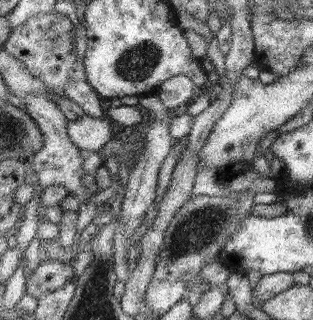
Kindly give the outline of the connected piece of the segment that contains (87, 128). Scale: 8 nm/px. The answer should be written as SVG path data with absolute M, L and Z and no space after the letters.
M86 114L80 119L68 120L66 131L76 148L96 153L114 137L108 118L99 119Z

